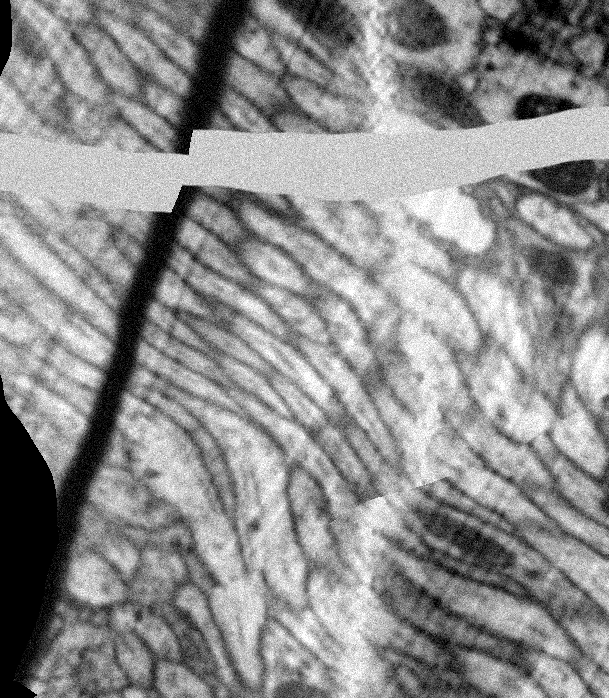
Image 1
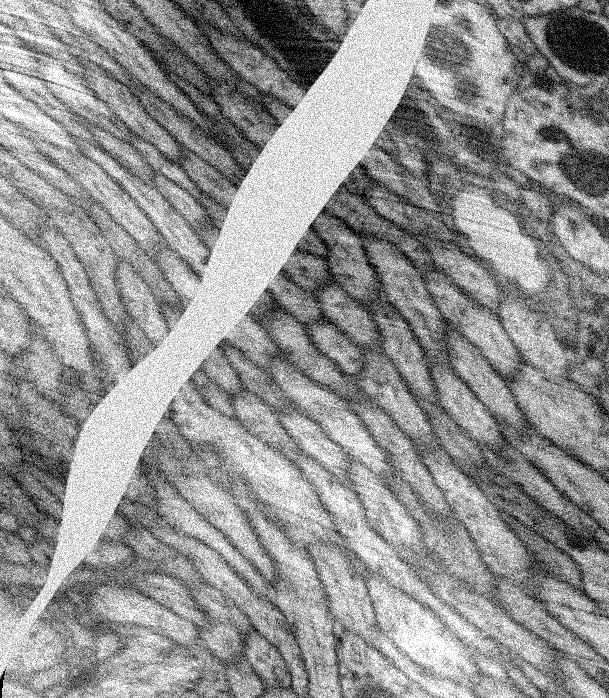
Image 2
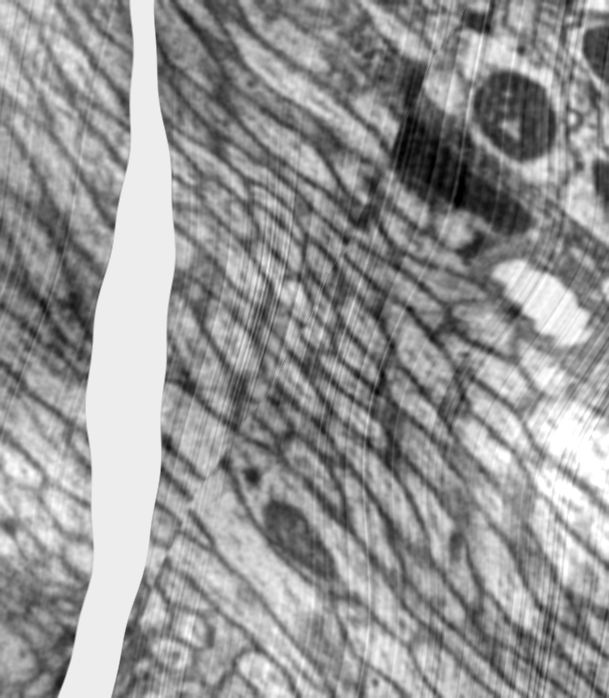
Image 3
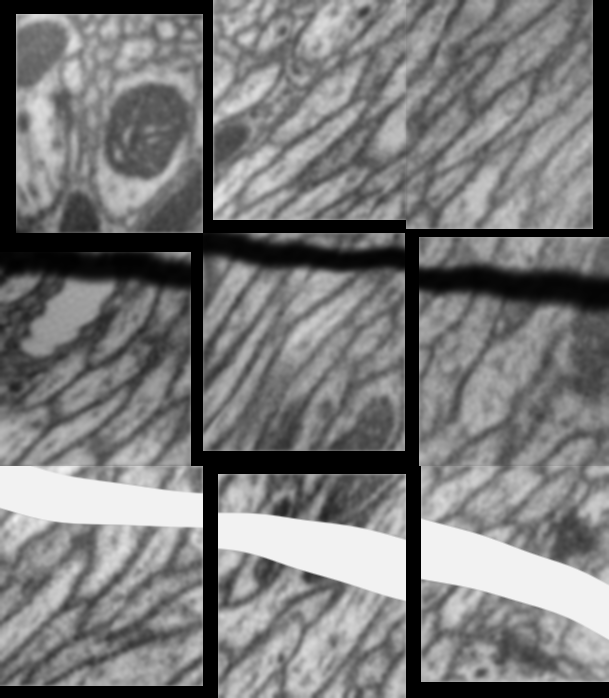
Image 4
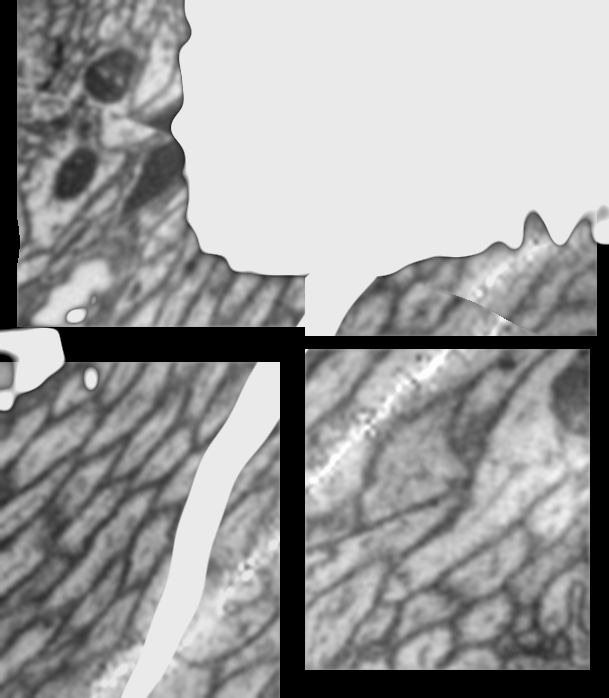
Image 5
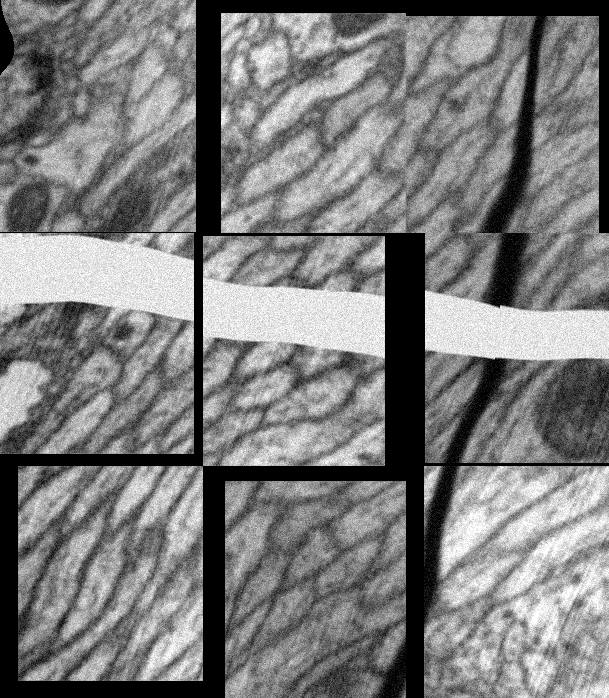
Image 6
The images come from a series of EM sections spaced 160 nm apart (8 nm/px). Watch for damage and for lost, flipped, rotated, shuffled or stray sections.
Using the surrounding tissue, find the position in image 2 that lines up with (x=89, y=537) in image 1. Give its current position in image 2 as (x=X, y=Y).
(x=108, y=560)

